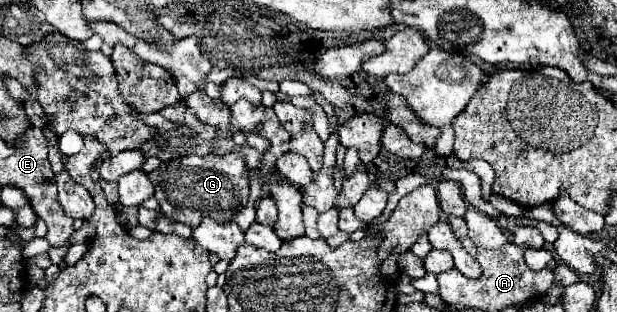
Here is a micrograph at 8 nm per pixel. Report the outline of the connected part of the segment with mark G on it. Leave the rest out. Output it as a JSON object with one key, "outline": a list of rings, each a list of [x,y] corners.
{"outline":[[[228,153],[228,155],[190,155],[190,157],[180,157],[176,161],[160,163],[156,171],[152,171],[150,181],[154,183],[154,199],[160,205],[160,211],[174,221],[180,221],[184,225],[196,227],[202,217],[212,217],[214,221],[230,221],[238,207],[246,207],[248,203],[248,193],[250,193],[250,173],[246,167],[246,161],[242,153]]]}

